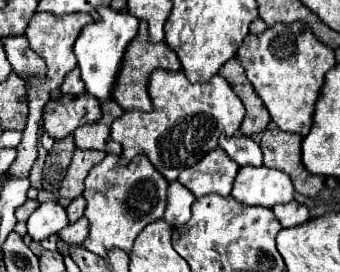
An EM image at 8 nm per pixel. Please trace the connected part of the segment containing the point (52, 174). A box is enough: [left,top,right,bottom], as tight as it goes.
[42,137,74,191]

